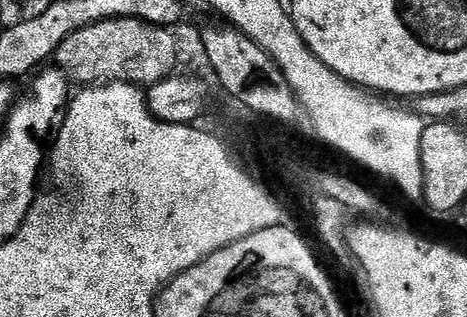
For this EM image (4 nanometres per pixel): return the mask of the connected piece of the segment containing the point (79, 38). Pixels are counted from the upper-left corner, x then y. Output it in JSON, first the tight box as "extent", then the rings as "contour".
{"extent":[54,20,177,86],"contour":[[[103,20],[82,30],[74,30],[74,34],[65,38],[56,50],[54,64],[76,86],[106,84],[113,80],[141,86],[157,84],[177,71],[176,40],[172,34],[169,29],[143,24],[140,20]]]}

